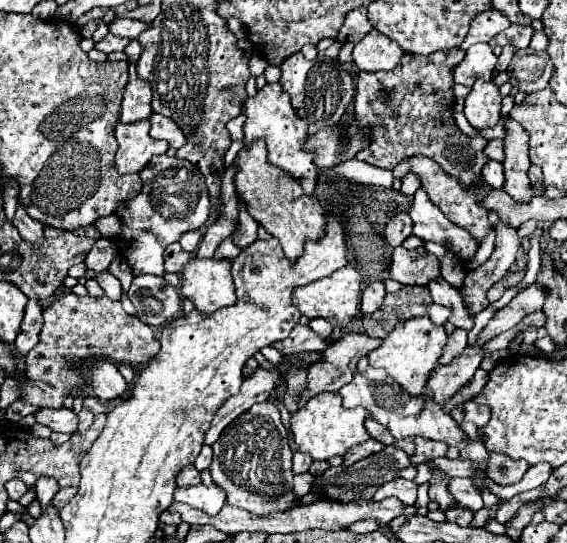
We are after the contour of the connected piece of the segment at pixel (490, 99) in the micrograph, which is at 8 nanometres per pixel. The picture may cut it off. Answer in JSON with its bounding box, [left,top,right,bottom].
[464,79,500,129]

